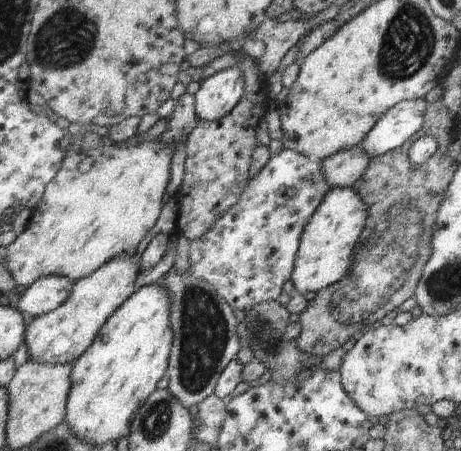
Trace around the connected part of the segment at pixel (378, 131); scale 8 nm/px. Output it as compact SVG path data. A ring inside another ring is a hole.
M427 100L400 101L384 113L358 145L370 159L400 148L423 127Z

